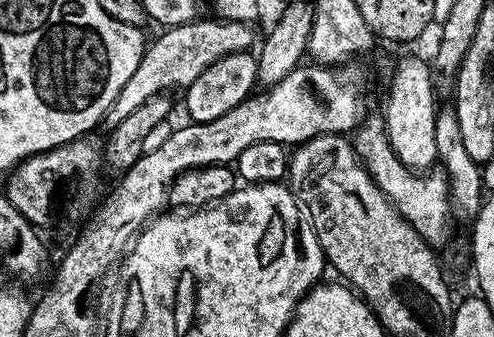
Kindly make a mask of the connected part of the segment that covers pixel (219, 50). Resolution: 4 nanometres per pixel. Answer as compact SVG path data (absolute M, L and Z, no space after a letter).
M197 19L179 25L173 29L164 29L161 37L156 42L149 44L144 50L144 58L138 63L138 68L130 79L126 79L126 87L118 91L114 103L104 114L103 124L111 127L122 123L126 115L131 115L137 107L142 107L146 99L150 99L159 93L168 93L179 87L187 87L206 71L218 59L222 59L231 53L247 53L253 47L252 28L246 21L225 21L223 19L211 19L204 21Z

